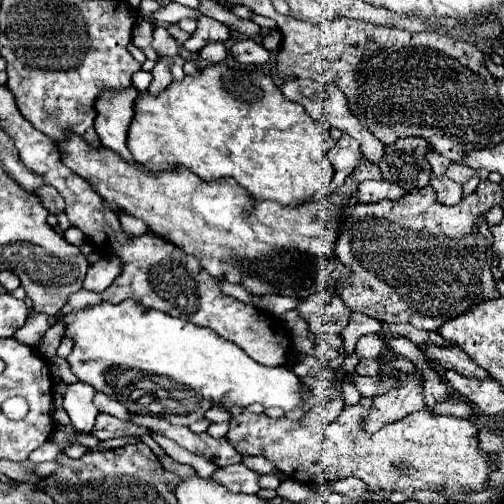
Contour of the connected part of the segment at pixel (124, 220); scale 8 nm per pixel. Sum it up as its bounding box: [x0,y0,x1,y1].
[119,213,147,235]

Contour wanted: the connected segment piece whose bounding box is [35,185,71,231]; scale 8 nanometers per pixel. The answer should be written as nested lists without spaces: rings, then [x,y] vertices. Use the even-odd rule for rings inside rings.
[[[43,185],[43,189],[37,189],[35,195],[43,201],[43,207],[49,209],[49,213],[53,213],[59,221],[59,229],[61,231],[67,231],[71,227],[69,219],[63,212],[63,197],[57,193],[55,187],[49,187],[49,185]]]

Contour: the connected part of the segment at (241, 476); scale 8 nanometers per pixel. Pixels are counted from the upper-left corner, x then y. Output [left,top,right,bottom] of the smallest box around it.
[213,463,259,493]

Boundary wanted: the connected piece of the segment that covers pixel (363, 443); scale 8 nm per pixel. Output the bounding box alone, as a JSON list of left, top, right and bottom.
[227,399,493,495]

